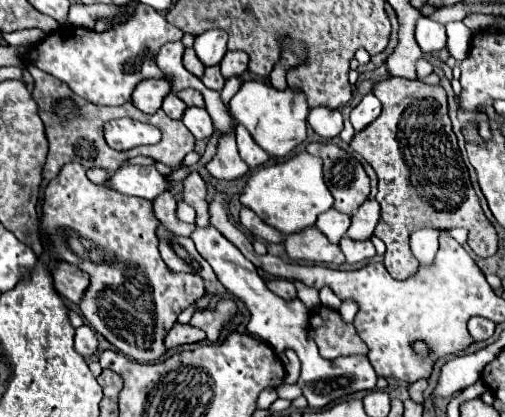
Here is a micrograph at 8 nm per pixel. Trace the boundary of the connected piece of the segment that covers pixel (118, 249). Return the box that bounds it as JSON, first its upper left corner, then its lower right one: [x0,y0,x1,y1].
[40,162,204,362]

